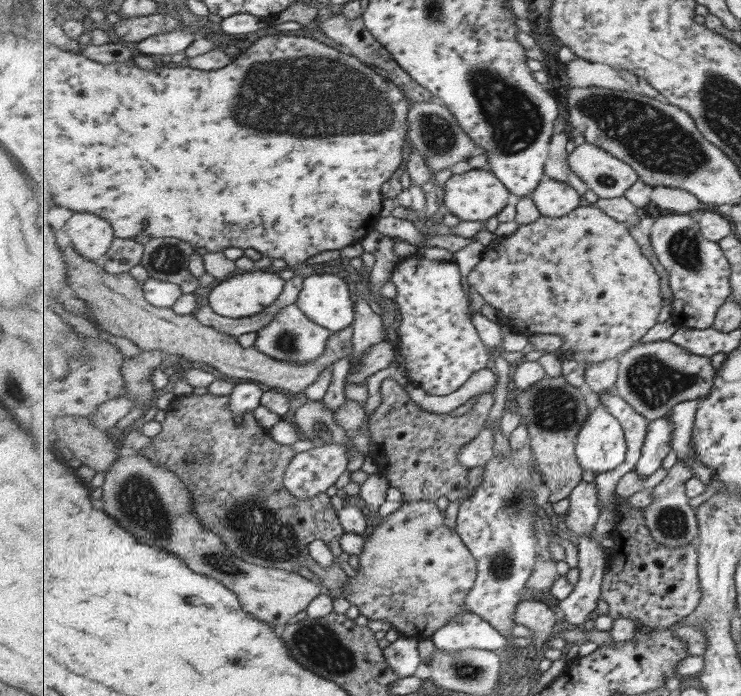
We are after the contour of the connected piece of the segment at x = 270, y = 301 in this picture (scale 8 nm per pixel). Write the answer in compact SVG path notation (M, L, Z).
M253 269L218 284L211 290L208 300L213 311L227 320L250 318L265 311L279 300L285 290L285 284L285 280L279 276L279 273Z

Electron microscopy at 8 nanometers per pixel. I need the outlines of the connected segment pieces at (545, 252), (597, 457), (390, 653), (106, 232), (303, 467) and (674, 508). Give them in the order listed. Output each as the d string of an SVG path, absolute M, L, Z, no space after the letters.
M581 206L575 211L561 218L541 215L535 222L521 225L510 237L504 237L496 241L492 246L487 246L481 262L466 276L469 288L472 288L482 297L485 303L497 312L499 322L511 330L524 335L559 335L565 339L564 347L560 349L557 357L560 361L572 360L577 364L601 363L610 359L619 358L635 347L649 331L657 327L659 314L663 308L663 294L661 294L661 280L655 272L653 264L647 260L647 256L641 252L637 240L631 236L629 227L624 222L609 216L604 210L590 206Z
M599 401L599 405L591 411L589 419L576 438L576 455L581 468L591 470L596 475L615 470L628 458L628 441L625 430L617 417L608 411L607 404L602 404Z
M399 636L384 648L384 657L401 679L413 676L417 668L423 667L417 637Z
M76 212L63 228L66 240L81 256L99 262L116 238L112 224L89 212Z
M337 444L320 445L298 452L284 474L284 487L297 498L313 498L327 492L348 474L347 448Z
M676 463L652 492L652 501L644 508L644 519L655 542L671 549L688 546L696 542L700 534L696 510L689 504L690 496L686 493L686 485L693 480L693 470L687 465Z

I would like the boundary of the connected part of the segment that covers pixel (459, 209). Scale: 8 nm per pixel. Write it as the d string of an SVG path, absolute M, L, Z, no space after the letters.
M463 168L455 171L444 187L444 205L449 212L460 220L486 221L497 216L508 206L512 192L500 181L491 170Z

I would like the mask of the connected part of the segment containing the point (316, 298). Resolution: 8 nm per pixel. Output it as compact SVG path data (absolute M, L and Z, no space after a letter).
M316 273L305 278L297 304L313 323L334 333L344 331L356 320L349 290L347 282L334 273Z

